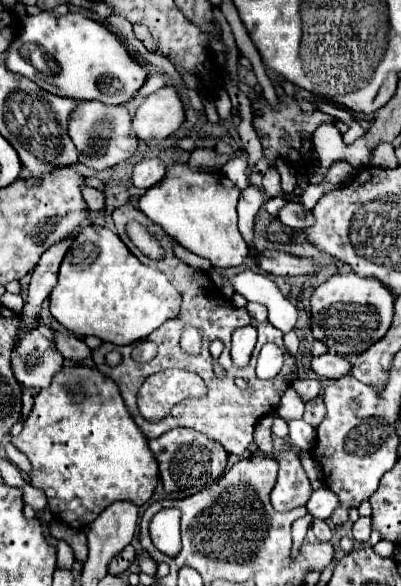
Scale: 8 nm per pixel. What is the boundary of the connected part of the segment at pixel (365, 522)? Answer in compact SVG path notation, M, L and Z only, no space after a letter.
M359 518L353 524L353 540L359 544L365 544L371 534L371 518Z

